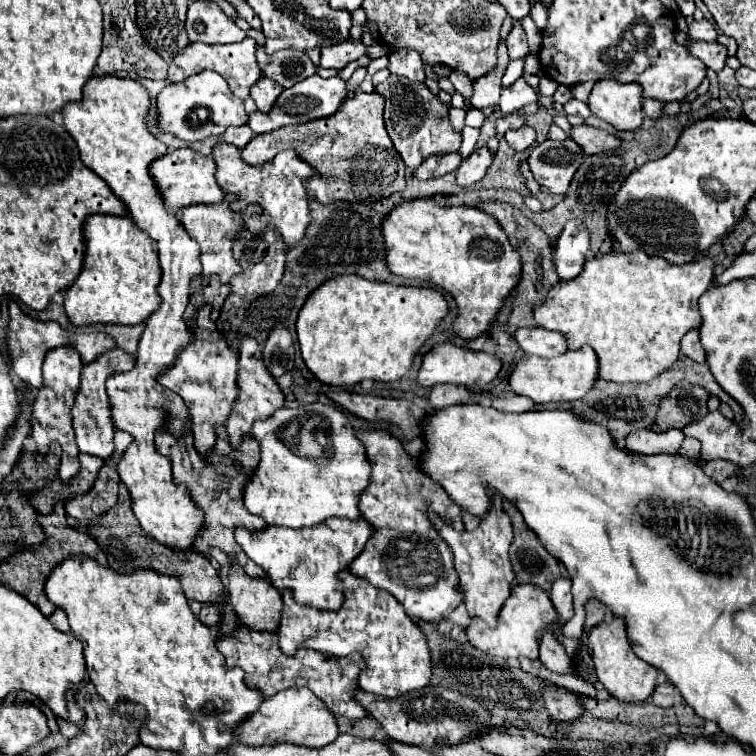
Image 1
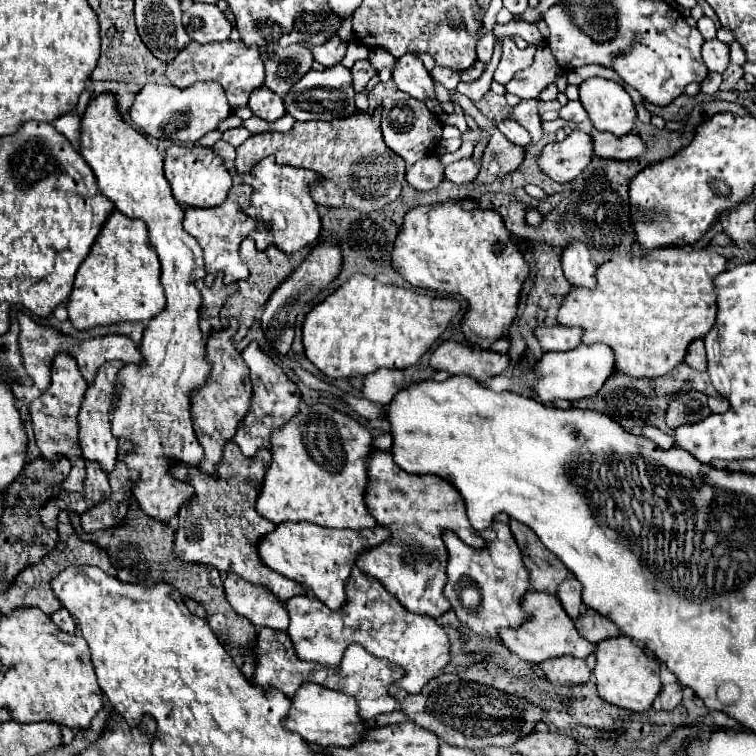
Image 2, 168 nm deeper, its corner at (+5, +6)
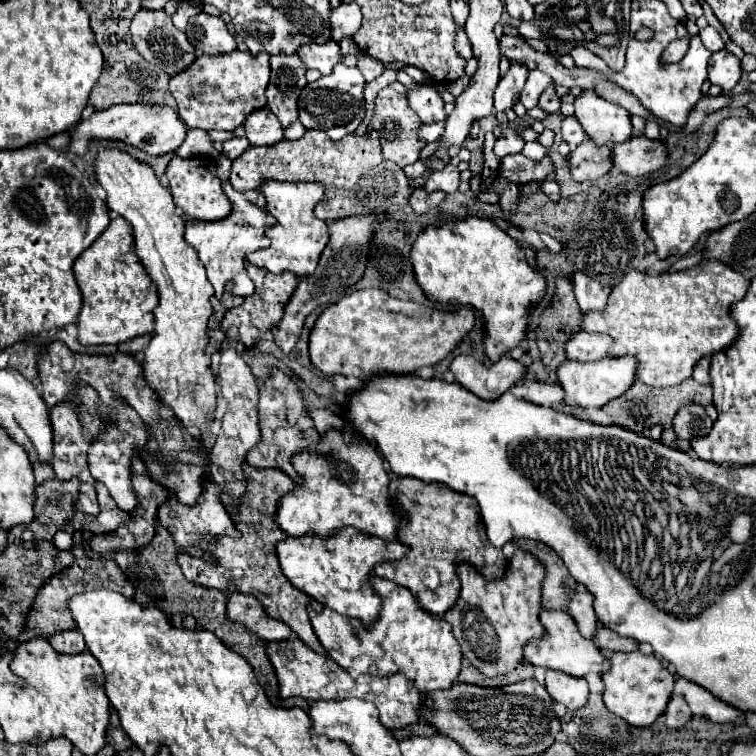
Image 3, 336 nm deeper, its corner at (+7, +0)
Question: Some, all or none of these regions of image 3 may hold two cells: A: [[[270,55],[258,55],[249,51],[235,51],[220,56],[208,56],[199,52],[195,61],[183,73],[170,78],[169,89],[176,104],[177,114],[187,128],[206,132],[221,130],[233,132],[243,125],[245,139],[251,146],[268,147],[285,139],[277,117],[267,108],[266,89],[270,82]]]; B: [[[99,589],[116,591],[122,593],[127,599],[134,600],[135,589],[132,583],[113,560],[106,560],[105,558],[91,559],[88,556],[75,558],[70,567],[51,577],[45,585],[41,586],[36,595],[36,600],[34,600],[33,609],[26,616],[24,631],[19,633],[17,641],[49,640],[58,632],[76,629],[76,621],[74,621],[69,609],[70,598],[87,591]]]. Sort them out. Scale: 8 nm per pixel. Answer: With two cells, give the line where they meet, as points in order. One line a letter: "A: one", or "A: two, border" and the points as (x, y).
A: two, border (266, 108), (262, 107), (254, 111), (243, 124)
B: one

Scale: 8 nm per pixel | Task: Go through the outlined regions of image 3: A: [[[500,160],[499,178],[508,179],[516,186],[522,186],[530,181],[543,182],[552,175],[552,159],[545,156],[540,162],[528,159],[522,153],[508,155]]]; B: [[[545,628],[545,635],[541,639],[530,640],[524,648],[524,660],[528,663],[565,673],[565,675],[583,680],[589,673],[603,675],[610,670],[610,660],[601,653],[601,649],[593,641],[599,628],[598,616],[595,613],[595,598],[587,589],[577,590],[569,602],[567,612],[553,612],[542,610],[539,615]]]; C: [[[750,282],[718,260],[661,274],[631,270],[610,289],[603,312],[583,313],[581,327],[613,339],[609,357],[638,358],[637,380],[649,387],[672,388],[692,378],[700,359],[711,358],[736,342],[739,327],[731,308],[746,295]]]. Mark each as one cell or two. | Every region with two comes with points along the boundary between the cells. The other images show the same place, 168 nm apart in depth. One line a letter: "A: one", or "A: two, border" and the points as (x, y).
A: one
B: two, border (566, 612), (575, 622), (579, 632), (592, 640)
C: one

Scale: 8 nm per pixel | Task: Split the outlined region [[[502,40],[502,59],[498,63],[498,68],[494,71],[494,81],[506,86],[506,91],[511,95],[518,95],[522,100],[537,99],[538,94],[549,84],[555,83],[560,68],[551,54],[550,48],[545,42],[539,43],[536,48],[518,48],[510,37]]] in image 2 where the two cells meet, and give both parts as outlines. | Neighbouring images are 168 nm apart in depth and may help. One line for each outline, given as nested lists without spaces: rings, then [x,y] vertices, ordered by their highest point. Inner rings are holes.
[[[504,37],[502,40],[502,59],[498,63],[498,68],[494,71],[494,81],[501,85],[507,85],[517,71],[527,69],[533,64],[535,57],[535,48],[518,48],[516,43],[510,37]]]
[[[545,42],[535,48],[533,64],[527,69],[517,71],[514,78],[508,82],[506,91],[518,95],[522,100],[537,99],[538,94],[549,84],[555,83],[560,68]]]

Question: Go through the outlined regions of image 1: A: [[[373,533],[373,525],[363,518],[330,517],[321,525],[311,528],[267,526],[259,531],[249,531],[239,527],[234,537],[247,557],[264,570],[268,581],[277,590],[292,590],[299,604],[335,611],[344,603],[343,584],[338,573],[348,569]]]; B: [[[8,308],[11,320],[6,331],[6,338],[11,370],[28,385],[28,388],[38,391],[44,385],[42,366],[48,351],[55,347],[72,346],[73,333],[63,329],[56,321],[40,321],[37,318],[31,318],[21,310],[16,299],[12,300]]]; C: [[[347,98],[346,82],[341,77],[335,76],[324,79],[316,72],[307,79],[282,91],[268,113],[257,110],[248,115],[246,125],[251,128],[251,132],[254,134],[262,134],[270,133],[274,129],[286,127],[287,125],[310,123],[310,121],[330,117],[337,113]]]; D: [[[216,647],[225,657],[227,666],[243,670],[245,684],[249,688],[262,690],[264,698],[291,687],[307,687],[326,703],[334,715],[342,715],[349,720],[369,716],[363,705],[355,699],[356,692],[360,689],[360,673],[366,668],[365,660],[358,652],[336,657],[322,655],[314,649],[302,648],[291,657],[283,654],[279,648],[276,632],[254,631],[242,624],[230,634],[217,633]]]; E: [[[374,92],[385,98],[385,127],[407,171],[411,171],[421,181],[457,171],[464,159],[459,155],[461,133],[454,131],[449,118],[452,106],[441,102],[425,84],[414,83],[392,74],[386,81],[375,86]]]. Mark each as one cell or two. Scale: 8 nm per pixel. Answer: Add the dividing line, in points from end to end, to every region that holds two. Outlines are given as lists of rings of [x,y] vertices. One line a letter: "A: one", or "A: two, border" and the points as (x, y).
A: one
B: one
C: one
D: one
E: two, border (458, 152), (447, 152), (441, 155), (434, 154), (411, 171)

